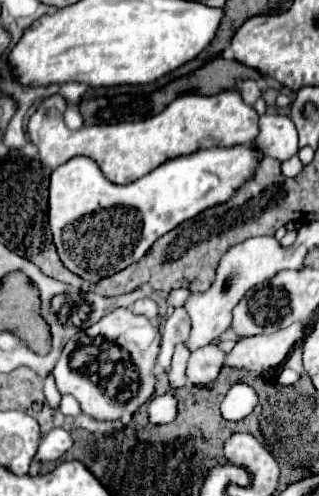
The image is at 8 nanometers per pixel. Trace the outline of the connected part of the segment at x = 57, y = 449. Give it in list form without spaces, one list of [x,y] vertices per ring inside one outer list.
[[[51,429],[45,437],[41,437],[33,461],[41,461],[41,463],[43,463],[43,461],[55,461],[55,459],[59,459],[71,445],[73,445],[73,439],[71,439],[69,431],[65,431],[65,429]]]

